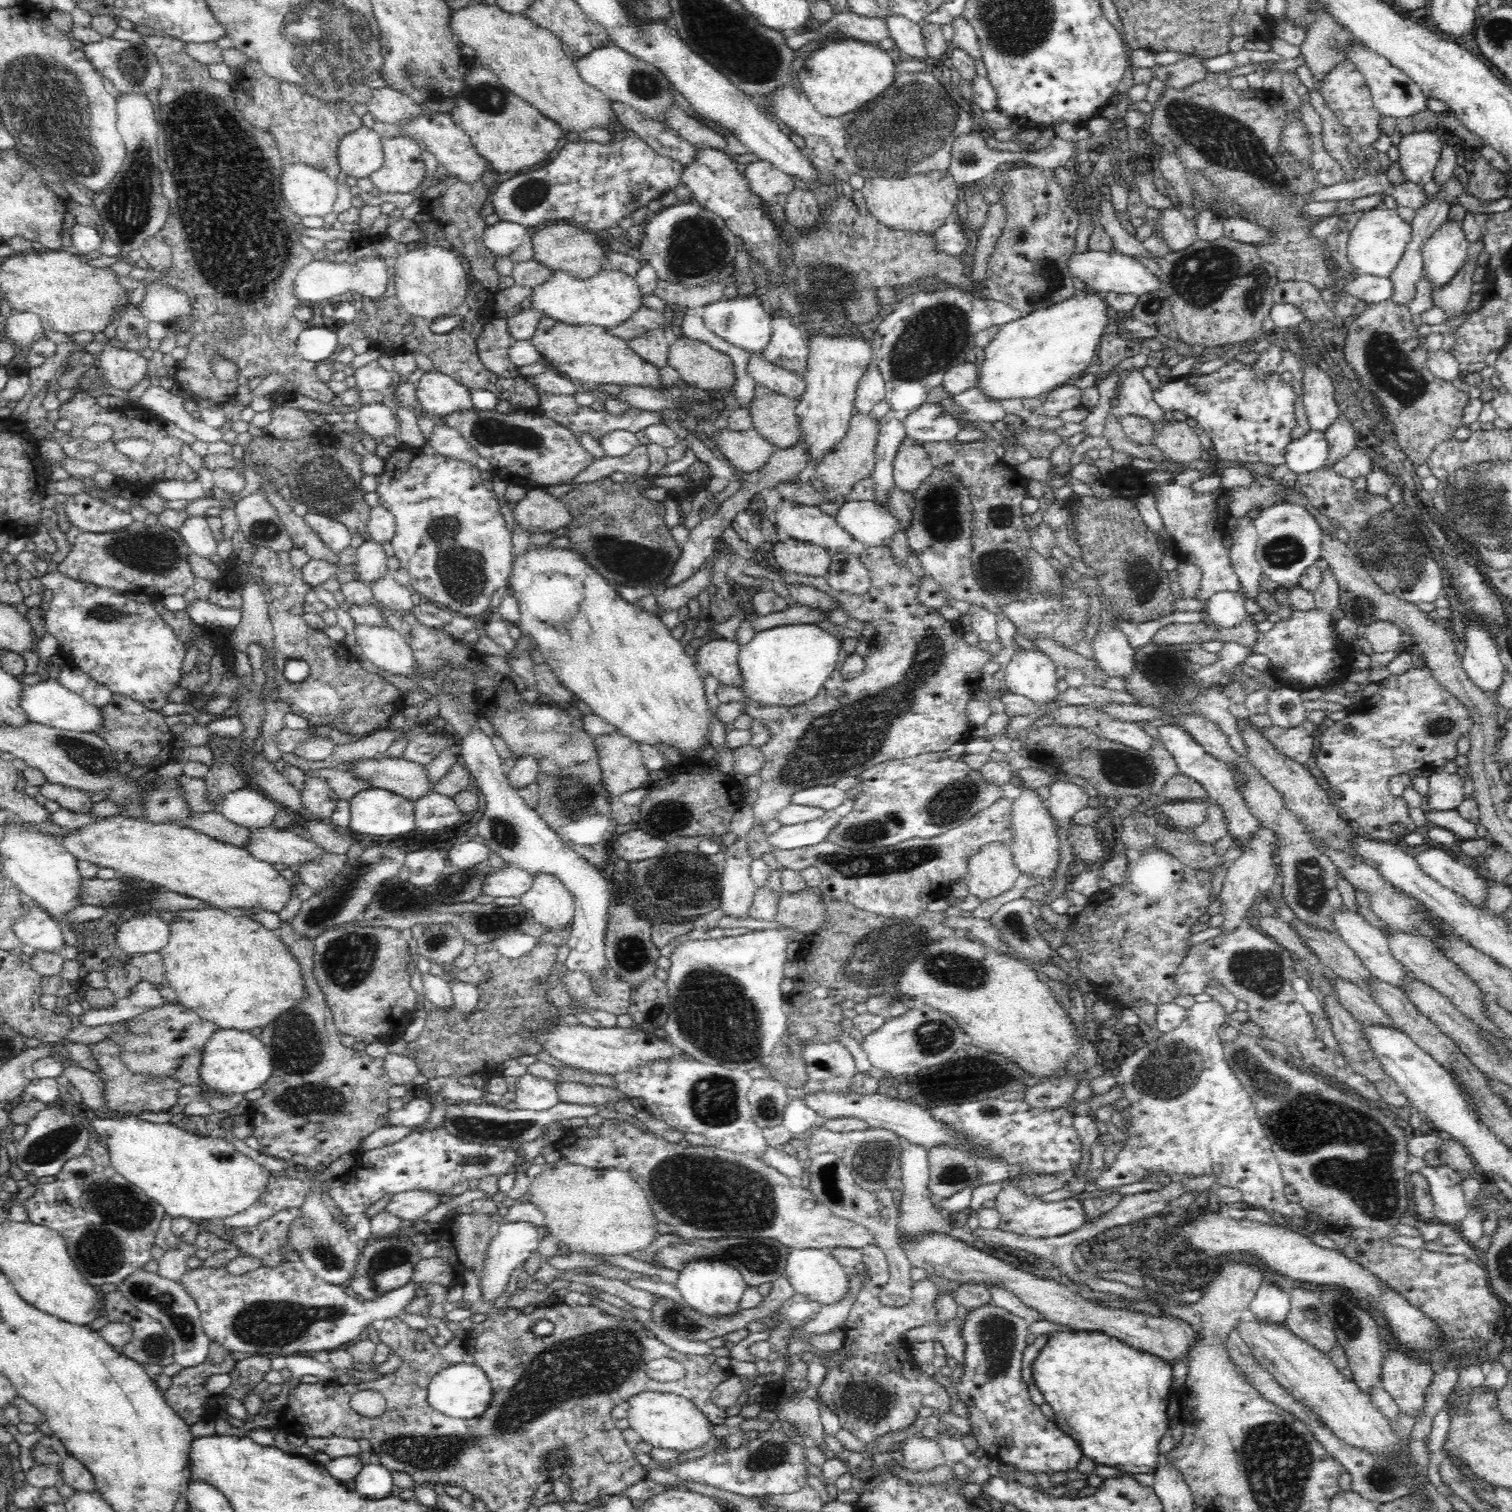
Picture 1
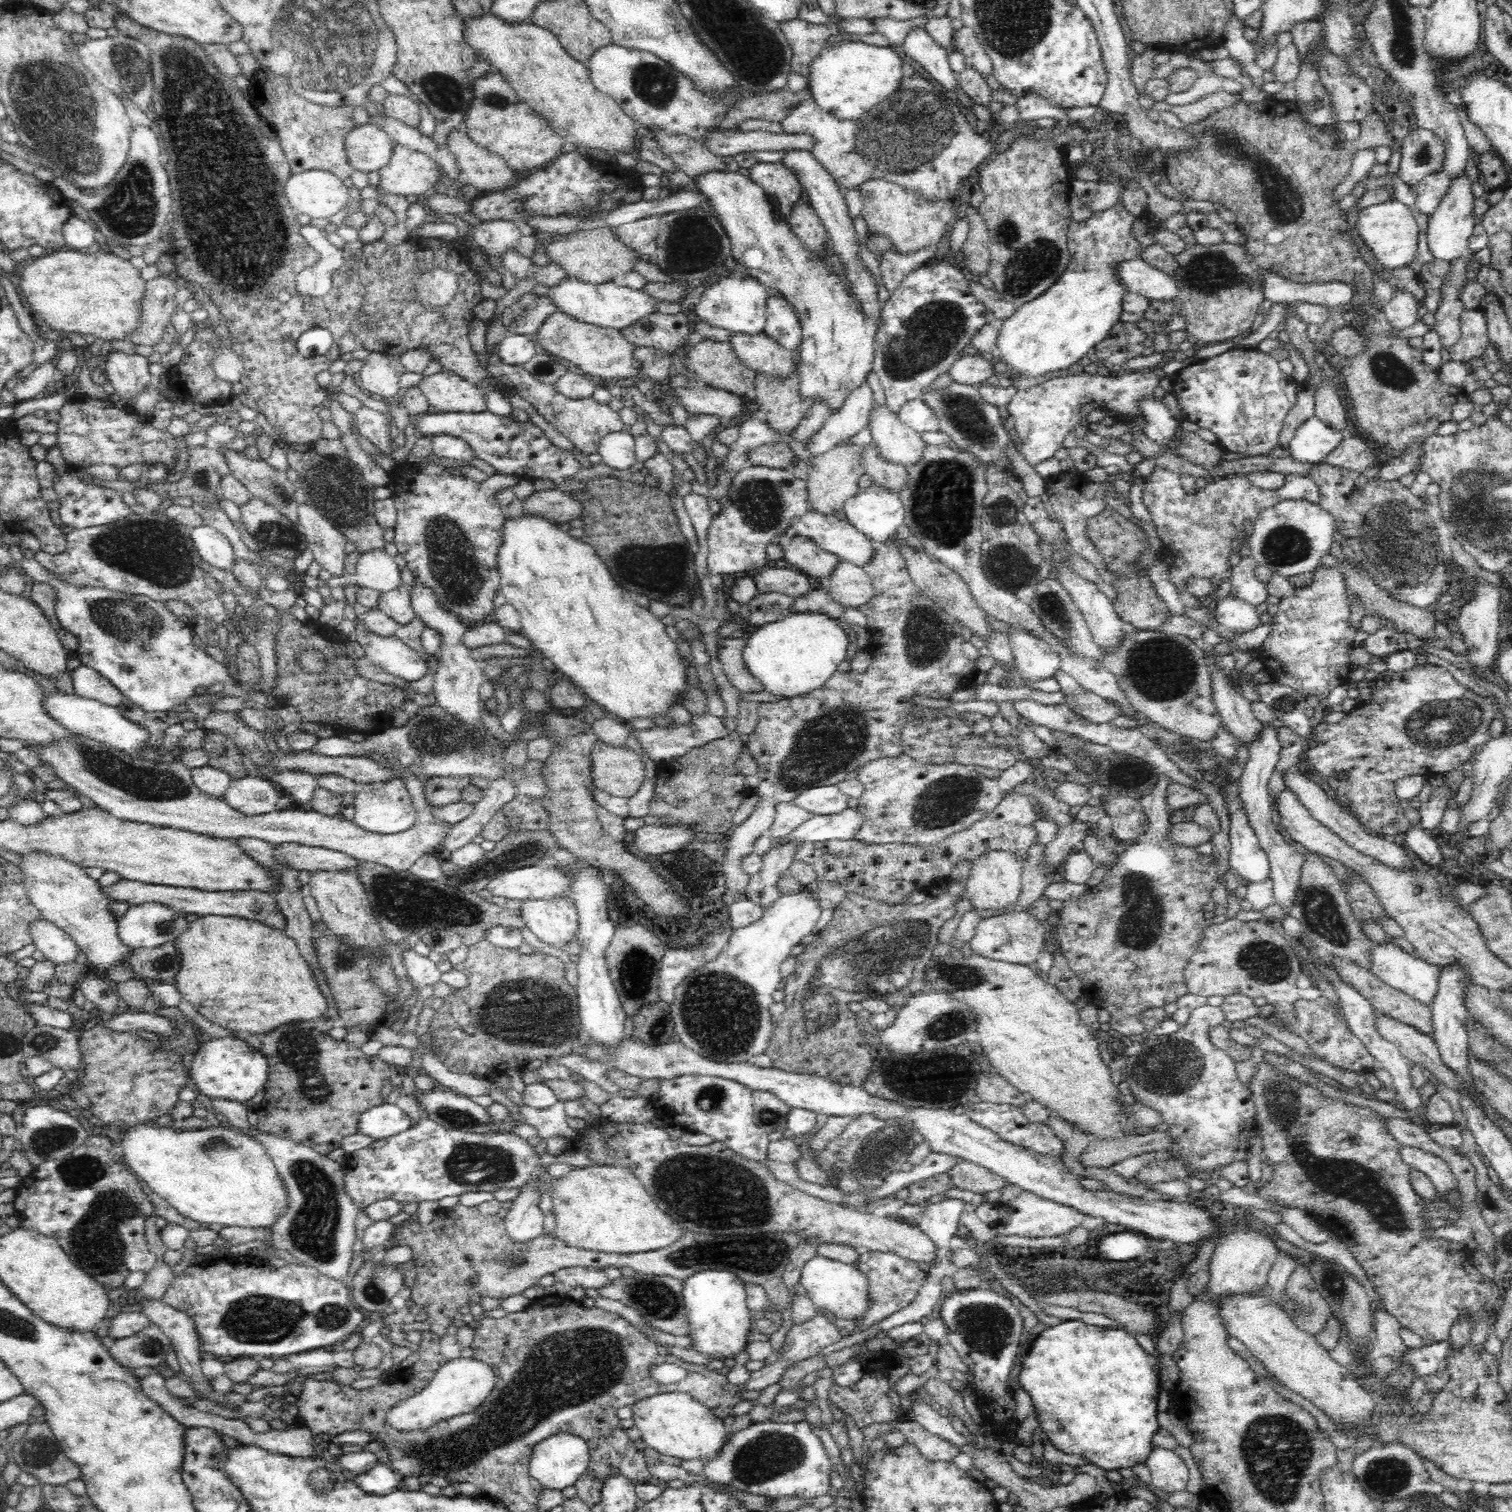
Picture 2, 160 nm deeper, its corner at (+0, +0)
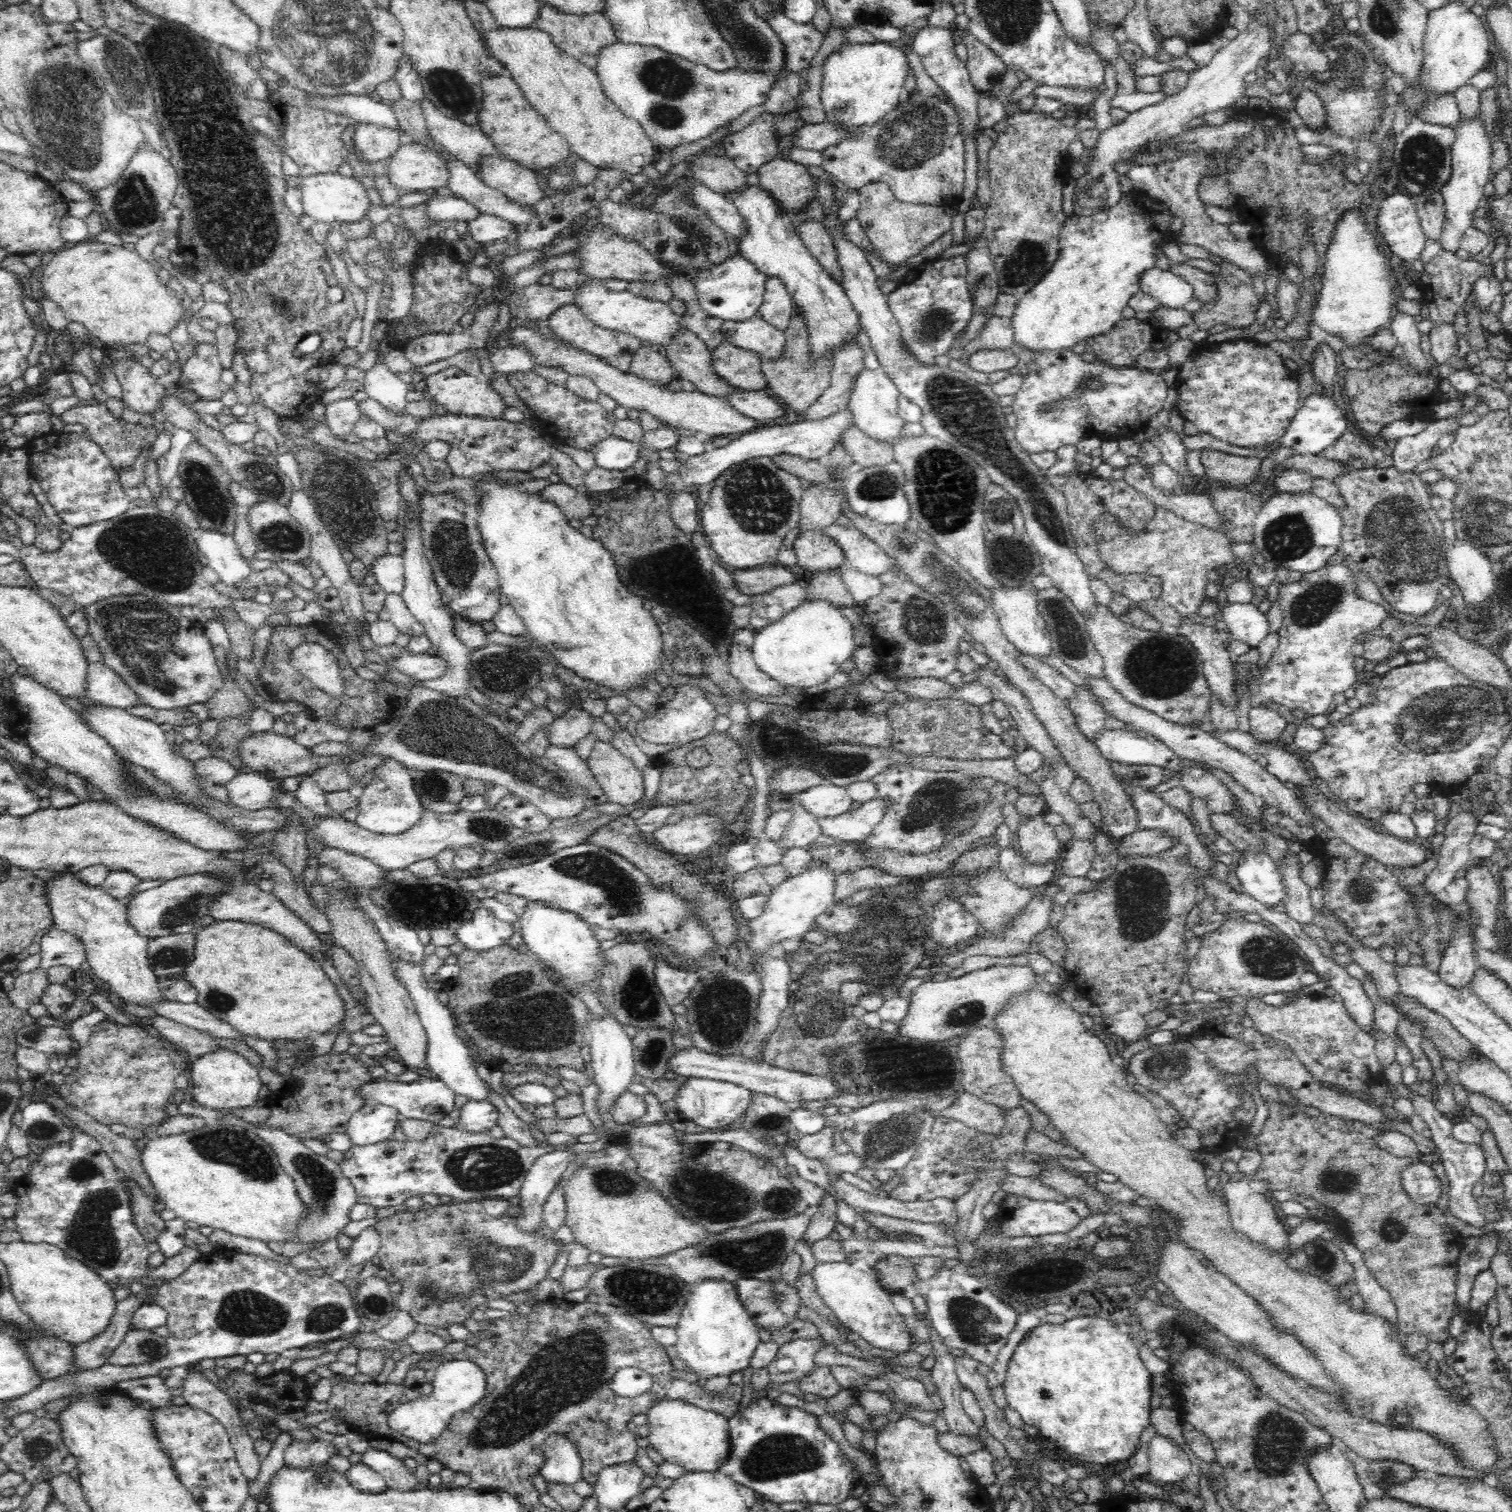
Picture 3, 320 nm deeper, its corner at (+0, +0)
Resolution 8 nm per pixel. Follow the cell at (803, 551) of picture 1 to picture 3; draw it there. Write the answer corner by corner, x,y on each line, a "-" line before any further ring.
822,531
800,532
792,550
797,556
797,565
813,573
846,565
843,550

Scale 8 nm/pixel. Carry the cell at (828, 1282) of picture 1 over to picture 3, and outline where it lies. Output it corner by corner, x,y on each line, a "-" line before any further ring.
844,1262
816,1263
811,1272
815,1292
822,1297
823,1304
834,1311
834,1316
852,1332
856,1332
870,1346
880,1350
896,1352
898,1356
911,1351
912,1334
910,1323
896,1309
893,1297
886,1294
870,1275

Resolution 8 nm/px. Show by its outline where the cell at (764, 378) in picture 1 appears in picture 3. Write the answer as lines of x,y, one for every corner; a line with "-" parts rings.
760,314
748,321
723,321
721,331
726,341
755,352
761,360
776,361
784,352
785,332
768,324

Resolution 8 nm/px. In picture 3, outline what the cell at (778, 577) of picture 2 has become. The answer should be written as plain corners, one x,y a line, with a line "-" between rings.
781,564
772,567
756,567
746,570
730,571
737,591
742,594
764,594
777,586
796,583
794,575

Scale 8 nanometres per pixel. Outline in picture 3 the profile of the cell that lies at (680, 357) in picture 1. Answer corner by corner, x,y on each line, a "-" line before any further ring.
728,341
710,350
714,374
740,391
764,391
767,386
761,358
755,352
744,350

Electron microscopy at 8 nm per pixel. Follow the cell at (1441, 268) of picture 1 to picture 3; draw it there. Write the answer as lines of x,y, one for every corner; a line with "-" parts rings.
1479,115
1473,116
1473,119
1461,117
1455,130
1455,141
1451,152
1453,170
1450,179
1440,190
1444,197
1444,222
1442,222
1442,234
1439,235
1438,241
1444,250
1455,253
1458,251
1462,235
1466,229
1472,227
1474,210
1479,204
1485,202
1483,188
1486,182
1492,180
1490,160
1492,143

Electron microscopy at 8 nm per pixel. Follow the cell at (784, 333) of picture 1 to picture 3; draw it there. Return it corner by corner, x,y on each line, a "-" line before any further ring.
767,277
765,293
758,314
768,324
785,332
789,320
795,312
792,295
790,295
784,283
778,277

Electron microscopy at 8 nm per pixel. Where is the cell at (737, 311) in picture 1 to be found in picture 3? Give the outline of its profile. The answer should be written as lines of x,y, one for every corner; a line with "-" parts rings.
733,249
720,264
702,269
692,277
698,304
710,317
723,321
748,321
758,315
765,293
767,276
758,271
748,259

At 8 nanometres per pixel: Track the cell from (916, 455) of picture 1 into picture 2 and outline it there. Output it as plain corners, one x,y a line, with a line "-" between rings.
874,400
868,419
872,443
878,443
878,453
886,462
905,468
922,460
927,444
921,434
904,425
897,414
891,414
887,405
880,406

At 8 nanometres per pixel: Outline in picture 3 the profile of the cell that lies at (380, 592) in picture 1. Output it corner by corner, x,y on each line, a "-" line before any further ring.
387,594
384,608
378,613
380,619
394,623
394,626
406,636
422,636
424,625
420,624
406,606
400,594

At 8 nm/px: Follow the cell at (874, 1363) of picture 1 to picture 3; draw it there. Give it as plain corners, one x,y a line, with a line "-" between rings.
892,1254
879,1258
874,1265
874,1270
891,1287
891,1292
903,1294
905,1286
910,1286
916,1280
916,1260

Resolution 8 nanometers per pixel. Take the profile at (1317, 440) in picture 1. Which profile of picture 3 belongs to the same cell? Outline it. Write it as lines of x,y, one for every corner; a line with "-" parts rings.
1310,394
1300,403
1293,421
1287,428
1283,438
1278,440
1282,446
1292,449
1296,454
1316,456
1328,446
1333,446
1342,434
1347,432
1347,424
1339,399
1325,398
1323,394

